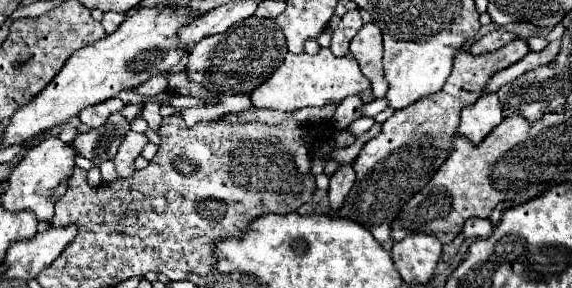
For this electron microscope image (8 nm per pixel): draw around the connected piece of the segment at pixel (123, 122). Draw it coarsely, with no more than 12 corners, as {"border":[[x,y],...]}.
{"border":[[126,105],[106,125],[76,135],[72,147],[100,165],[114,159],[140,115],[140,105]]}

